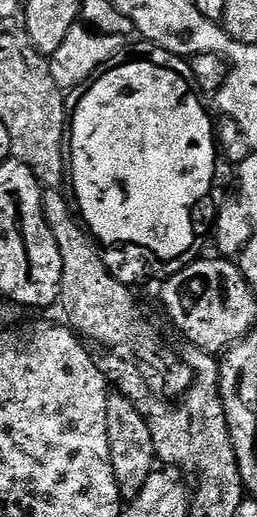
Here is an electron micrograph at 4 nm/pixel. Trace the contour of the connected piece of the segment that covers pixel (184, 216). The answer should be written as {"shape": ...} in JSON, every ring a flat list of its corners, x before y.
{"shape":[[138,40,130,47,126,46,116,53,112,59,98,68,88,87,74,88,67,93,66,108,68,114,68,176,74,180,74,196,81,223,96,241,101,253,104,266,122,284,137,286,145,280,161,282,166,277,184,270,193,262,195,256,186,253,190,246,190,204,206,191,210,180,211,143,216,139,216,128,206,108,201,104,199,93,192,87,189,63,181,56,176,56,163,47,156,46,150,41]]}

